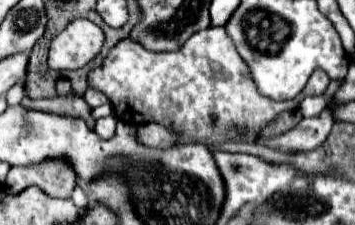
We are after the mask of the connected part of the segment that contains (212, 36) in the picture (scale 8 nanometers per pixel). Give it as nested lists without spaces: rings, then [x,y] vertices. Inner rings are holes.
[[[209,26],[207,30],[193,34],[183,44],[183,48],[175,50],[175,52],[155,54],[155,52],[145,50],[137,42],[125,38],[117,46],[113,46],[113,50],[107,54],[107,58],[103,60],[103,64],[99,68],[93,68],[89,72],[87,84],[89,84],[89,88],[103,92],[109,98],[109,102],[113,104],[115,116],[125,122],[131,122],[131,124],[157,122],[157,124],[165,126],[167,130],[173,130],[173,134],[177,134],[177,144],[201,142],[205,146],[217,146],[217,144],[225,144],[225,142],[253,144],[257,140],[257,136],[255,136],[257,130],[261,130],[261,126],[265,122],[277,118],[277,114],[281,114],[281,112],[297,110],[299,102],[305,96],[323,96],[329,86],[329,76],[323,70],[313,72],[305,90],[301,90],[301,94],[289,102],[273,102],[269,98],[263,98],[257,92],[257,88],[251,80],[249,68],[245,66],[243,58],[237,54],[227,32],[221,26]]]

